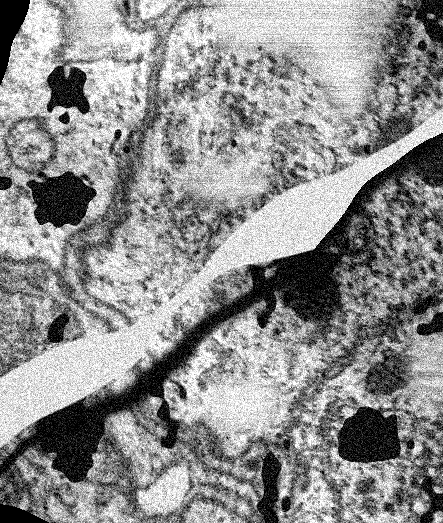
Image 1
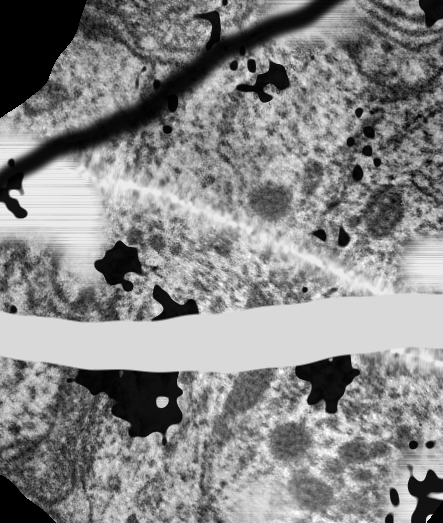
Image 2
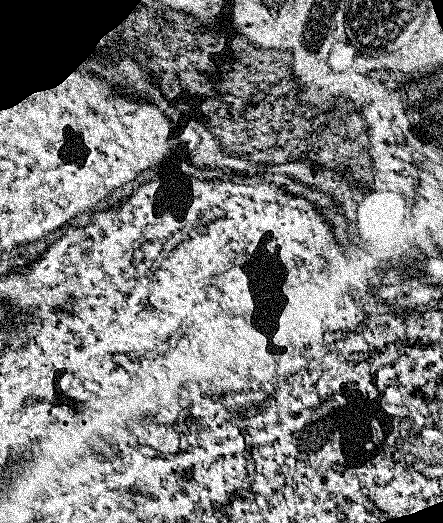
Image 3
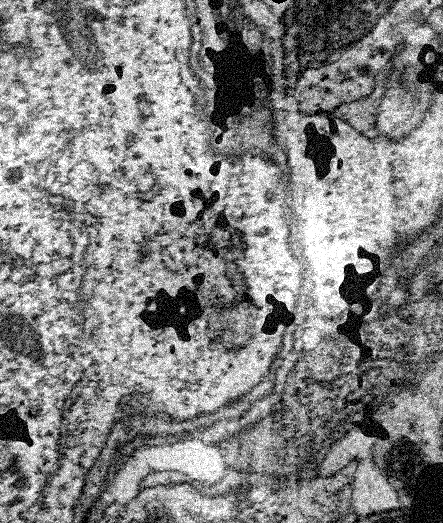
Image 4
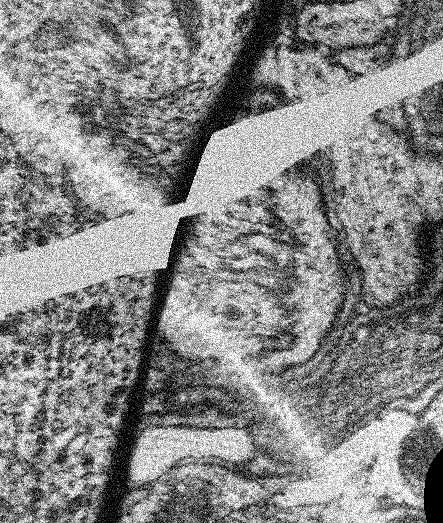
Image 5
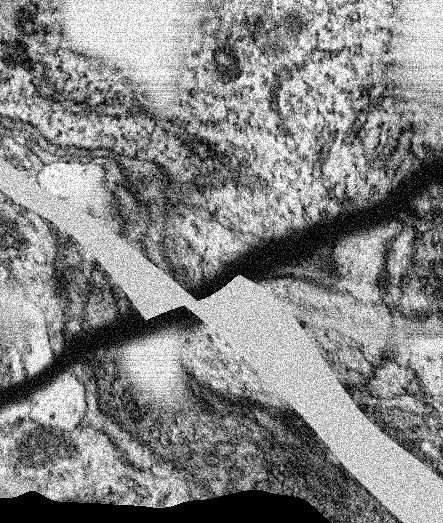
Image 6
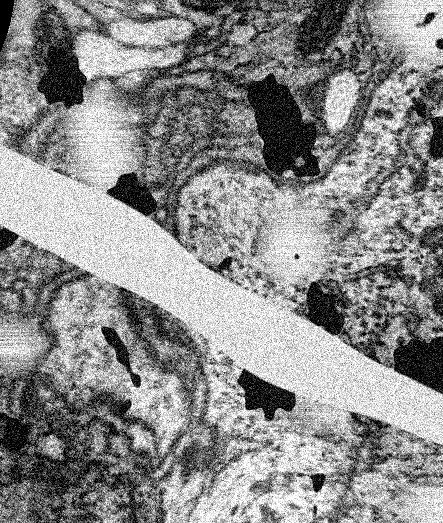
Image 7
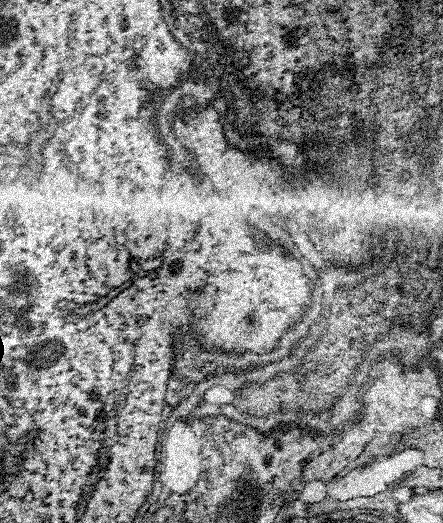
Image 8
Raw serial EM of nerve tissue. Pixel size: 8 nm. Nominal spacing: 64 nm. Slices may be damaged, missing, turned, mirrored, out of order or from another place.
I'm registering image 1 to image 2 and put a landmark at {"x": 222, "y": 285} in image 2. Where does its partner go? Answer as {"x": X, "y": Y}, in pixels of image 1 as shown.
{"x": 333, "y": 152}

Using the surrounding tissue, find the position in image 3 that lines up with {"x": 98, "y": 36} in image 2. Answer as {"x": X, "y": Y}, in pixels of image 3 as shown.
{"x": 135, "y": 72}

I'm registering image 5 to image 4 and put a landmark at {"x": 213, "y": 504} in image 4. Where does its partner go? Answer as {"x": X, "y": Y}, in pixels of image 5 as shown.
{"x": 247, "y": 500}

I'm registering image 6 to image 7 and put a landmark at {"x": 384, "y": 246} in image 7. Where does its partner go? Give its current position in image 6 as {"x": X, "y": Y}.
{"x": 246, "y": 108}

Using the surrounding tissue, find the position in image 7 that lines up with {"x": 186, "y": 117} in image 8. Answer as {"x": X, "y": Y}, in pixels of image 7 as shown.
{"x": 196, "y": 456}

